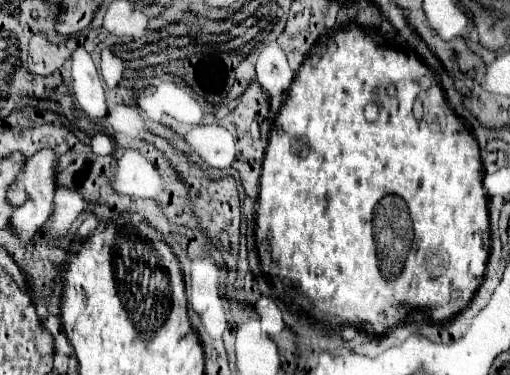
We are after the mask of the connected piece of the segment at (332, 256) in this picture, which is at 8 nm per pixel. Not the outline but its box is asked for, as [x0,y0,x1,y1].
[255,22,491,334]

